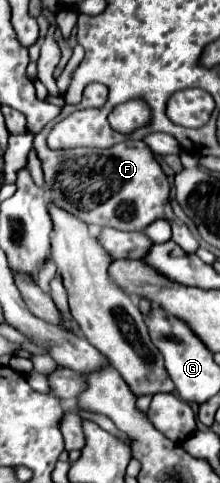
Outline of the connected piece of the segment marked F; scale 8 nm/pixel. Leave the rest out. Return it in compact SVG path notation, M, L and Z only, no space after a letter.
M65 106L61 118L57 116L45 130L41 130L33 146L43 164L45 184L51 192L53 202L69 204L71 212L79 216L87 224L111 226L117 230L145 230L153 220L167 218L173 226L173 240L185 252L197 252L199 242L191 234L191 230L175 216L169 202L169 180L159 166L151 148L141 140L125 140L115 144L113 148L77 148L77 150L49 150L47 134L49 130L61 122L65 116L75 112L75 106Z

